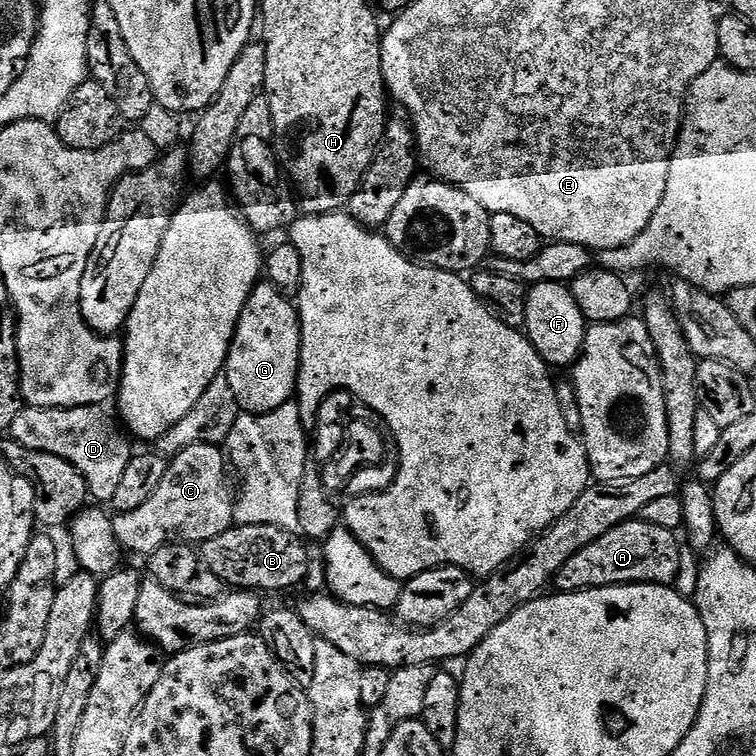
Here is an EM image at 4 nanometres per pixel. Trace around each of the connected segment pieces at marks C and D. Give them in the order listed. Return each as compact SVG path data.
M217 445L186 446L186 450L182 450L167 461L167 466L166 474L162 474L162 482L158 482L158 490L154 490L154 494L146 498L143 506L138 506L138 510L133 512L121 512L112 516L114 538L125 553L137 552L140 558L146 558L151 552L167 544L199 546L205 544L210 538L218 538L218 534L233 527L238 492L234 487L230 461Z
M24 406L21 407L18 418L14 418L10 436L22 446L26 446L26 450L42 450L46 454L54 454L70 462L70 466L74 466L74 470L82 474L89 497L96 502L110 502L117 490L118 478L122 478L126 466L132 461L134 449L128 445L129 437L122 431L121 425L115 419L112 421L104 411L105 409L100 406L77 408Z

